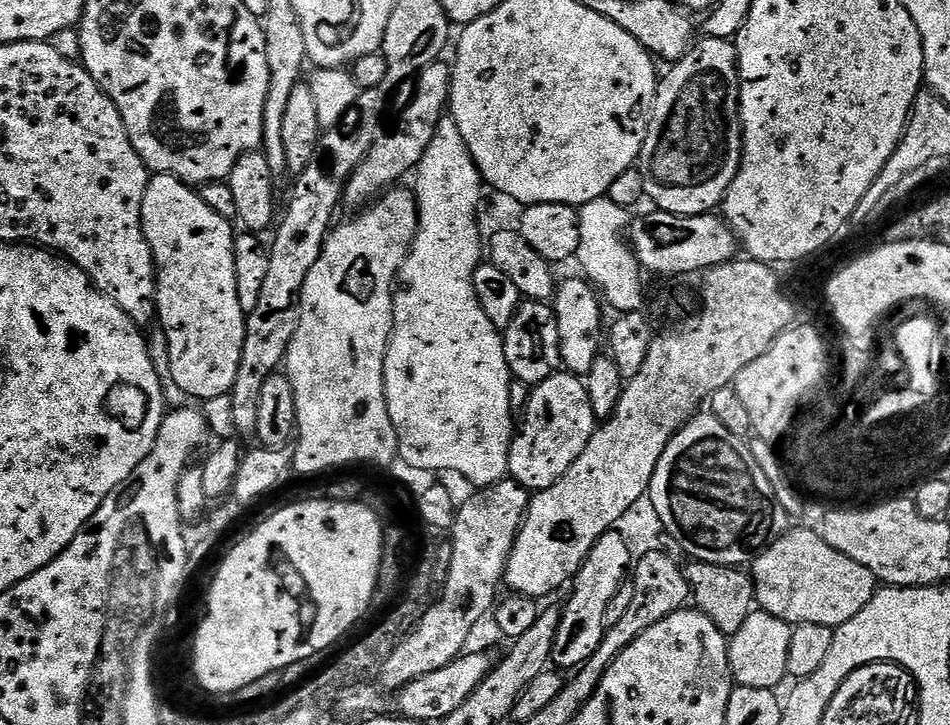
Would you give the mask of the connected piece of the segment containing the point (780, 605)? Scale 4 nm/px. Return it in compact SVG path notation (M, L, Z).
M796 528L773 540L750 568L753 584L756 586L756 603L774 618L782 618L793 626L817 624L841 628L858 610L870 602L878 590L878 581L866 566L846 558L834 546L824 541L819 531Z

